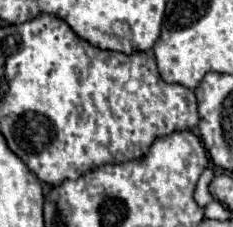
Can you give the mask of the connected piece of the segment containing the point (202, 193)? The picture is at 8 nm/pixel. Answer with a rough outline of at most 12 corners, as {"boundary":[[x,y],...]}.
{"boundary":[[212,169],[201,174],[194,199],[203,208],[211,202],[209,184],[214,178]]}

